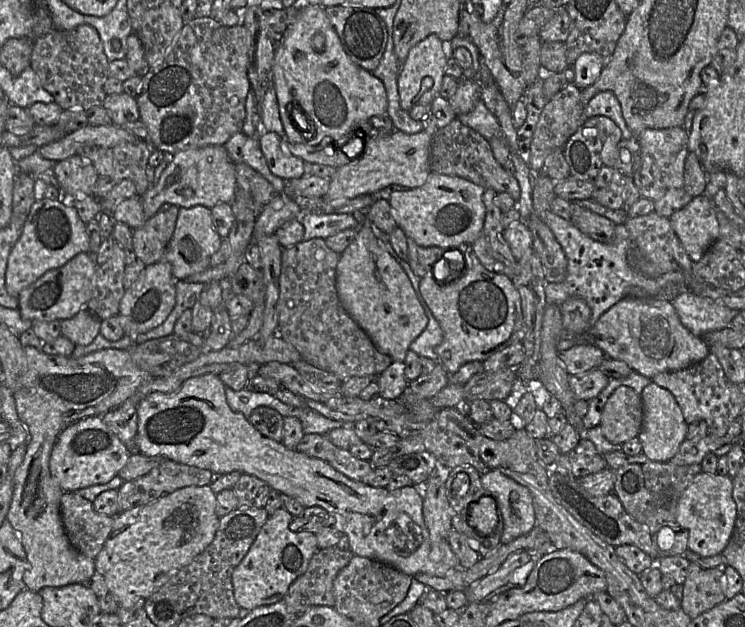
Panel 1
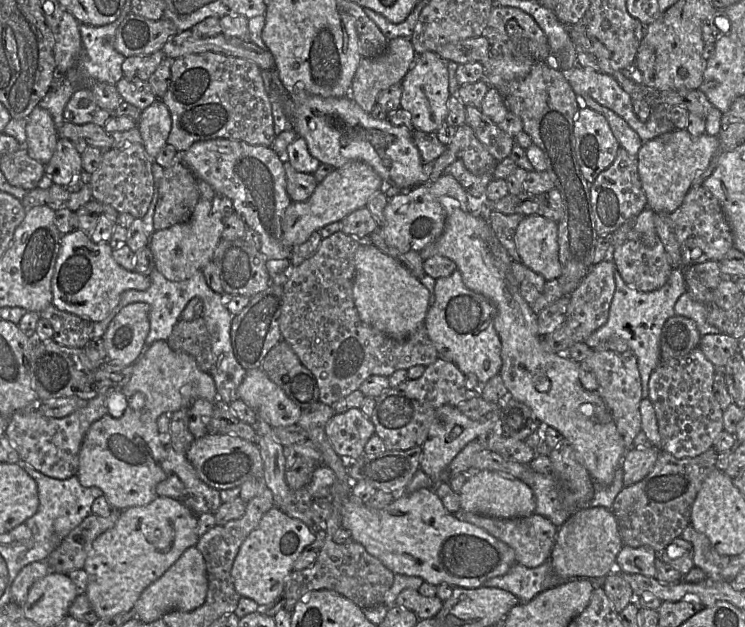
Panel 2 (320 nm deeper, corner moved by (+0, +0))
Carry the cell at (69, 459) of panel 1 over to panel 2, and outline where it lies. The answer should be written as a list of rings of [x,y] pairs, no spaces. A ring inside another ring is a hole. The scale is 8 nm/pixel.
[[[157,340],[146,347],[132,365],[131,378],[120,392],[127,401],[133,394],[143,393],[144,405],[139,409],[127,407],[119,418],[107,413],[91,424],[80,448],[76,474],[83,487],[100,488],[111,507],[117,510],[145,506],[158,497],[156,486],[166,478],[161,467],[161,461],[165,458],[166,437],[159,433],[158,417],[190,407],[197,398],[210,402],[218,398],[214,379],[209,372],[202,371],[191,355],[171,349],[165,340]]]

